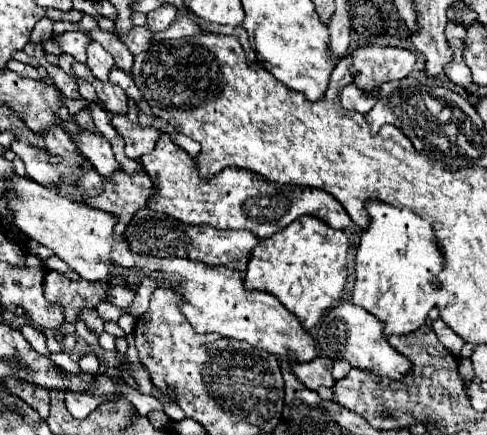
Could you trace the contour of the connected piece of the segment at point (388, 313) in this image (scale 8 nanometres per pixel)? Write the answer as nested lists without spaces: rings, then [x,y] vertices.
[[[382,201],[366,203],[370,225],[360,237],[356,251],[356,283],[352,303],[364,307],[384,323],[384,335],[406,335],[424,325],[430,309],[438,308],[440,285],[444,279],[444,255],[436,243],[436,235],[422,215],[412,213],[406,205],[390,205]]]

